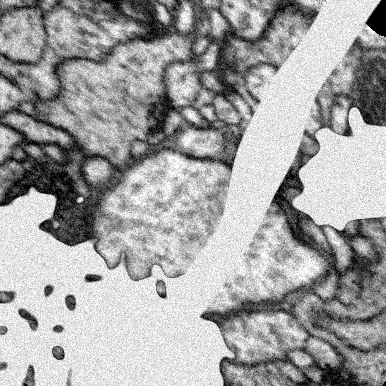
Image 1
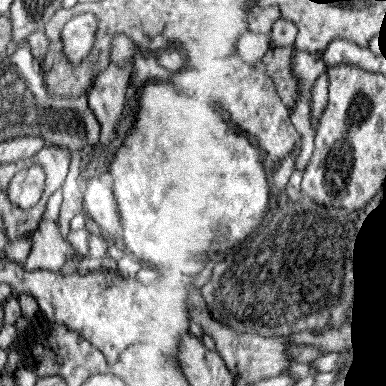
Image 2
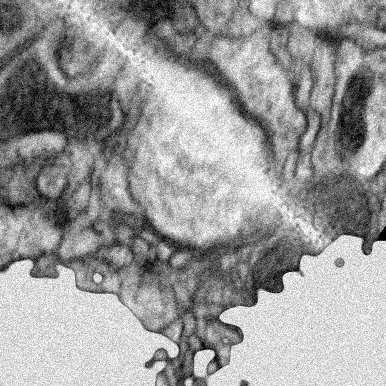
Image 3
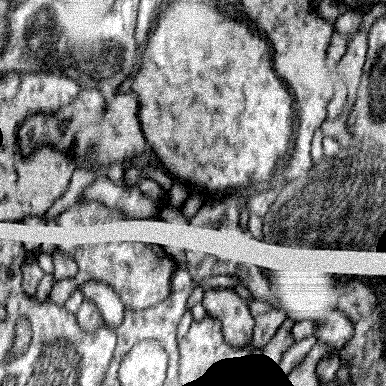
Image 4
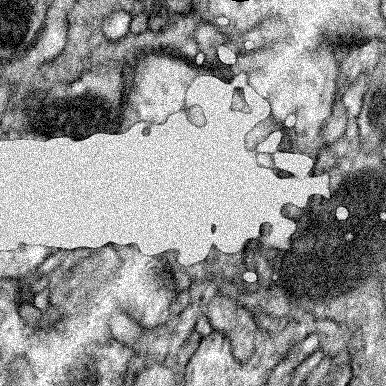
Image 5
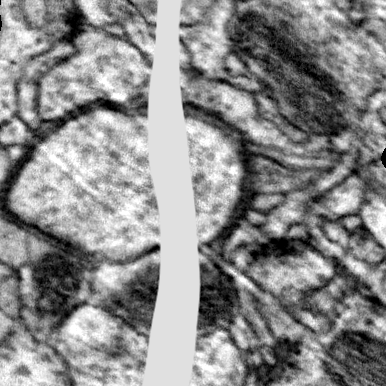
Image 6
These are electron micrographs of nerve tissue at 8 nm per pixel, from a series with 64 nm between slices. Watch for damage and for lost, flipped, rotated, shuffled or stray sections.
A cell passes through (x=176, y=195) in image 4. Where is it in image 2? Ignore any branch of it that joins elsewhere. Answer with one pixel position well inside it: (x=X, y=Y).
(x=129, y=266)

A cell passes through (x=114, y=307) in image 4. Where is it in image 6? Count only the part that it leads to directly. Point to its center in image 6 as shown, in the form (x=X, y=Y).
(x=335, y=288)

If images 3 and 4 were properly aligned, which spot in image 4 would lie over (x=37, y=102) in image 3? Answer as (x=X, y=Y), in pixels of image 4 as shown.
(x=52, y=45)

